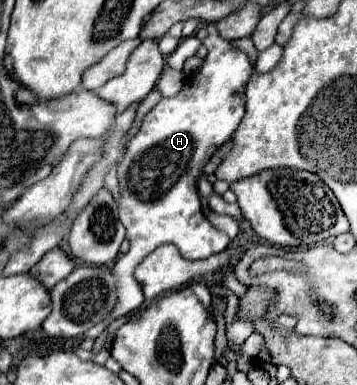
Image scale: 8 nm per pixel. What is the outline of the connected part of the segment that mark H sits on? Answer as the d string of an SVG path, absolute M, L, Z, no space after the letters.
M209 24L207 30L209 36L203 44L209 54L205 64L183 84L181 92L173 98L161 98L147 112L119 164L119 220L127 230L131 248L113 264L117 304L103 322L87 332L89 338L96 339L113 320L143 304L145 298L141 294L141 286L137 286L133 270L155 248L173 244L185 260L203 260L223 252L229 244L229 238L213 228L205 218L195 184L215 150L225 144L239 126L245 114L245 86L253 76L255 66L251 58L234 47L231 41L221 40L218 32L213 30L213 24Z

